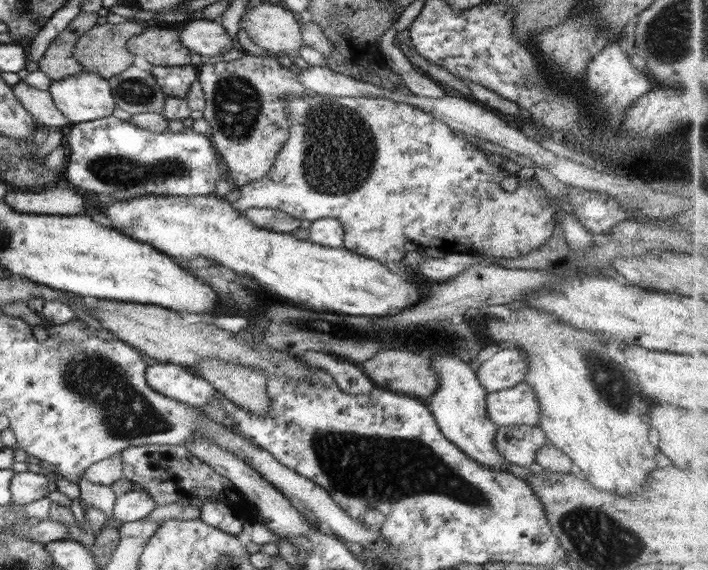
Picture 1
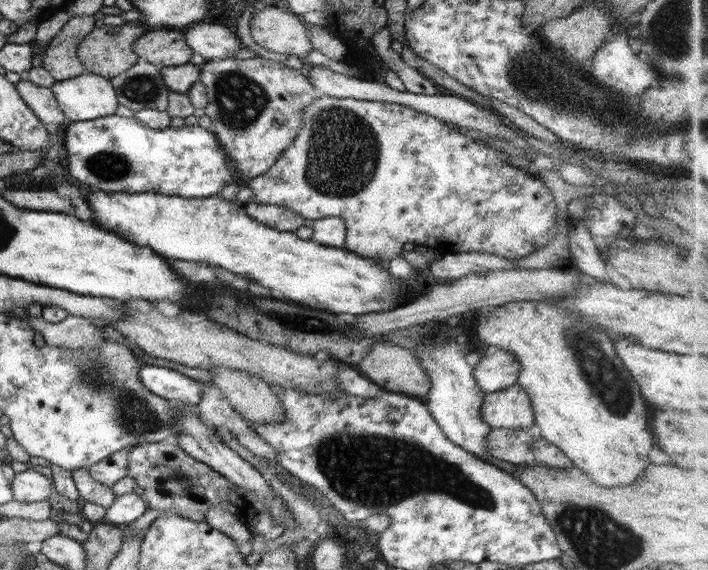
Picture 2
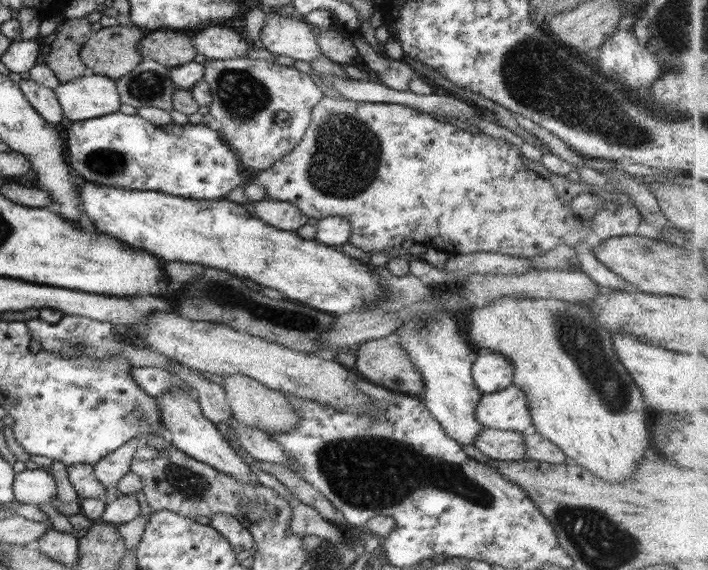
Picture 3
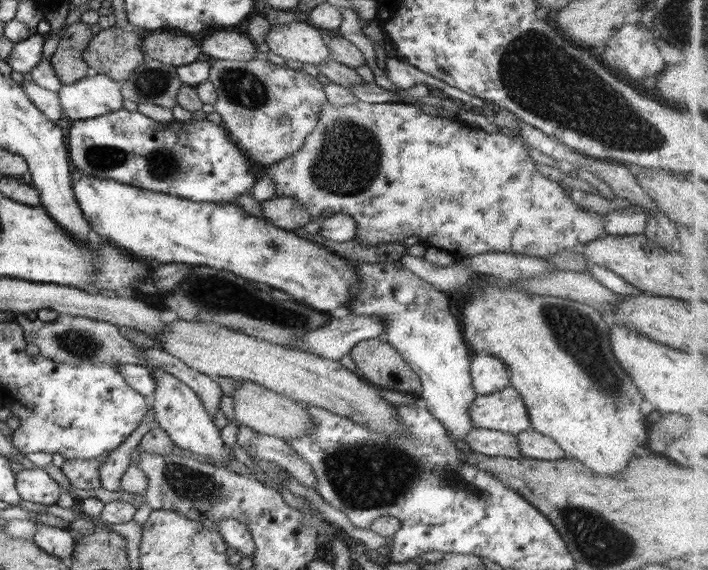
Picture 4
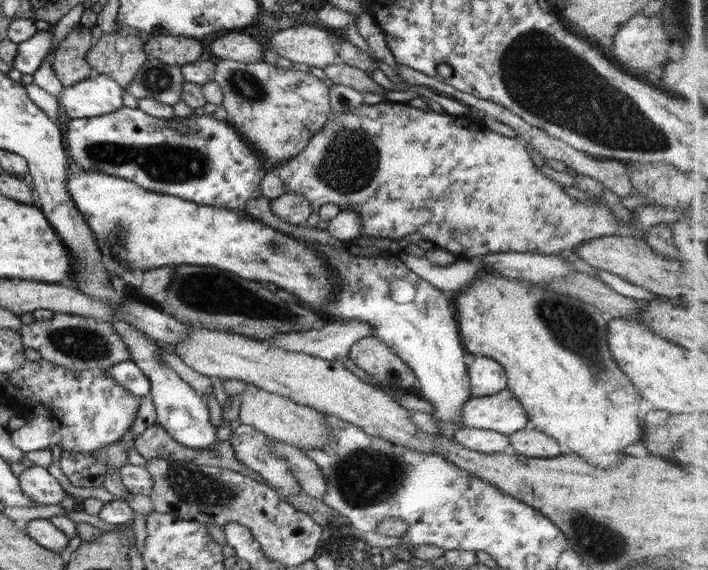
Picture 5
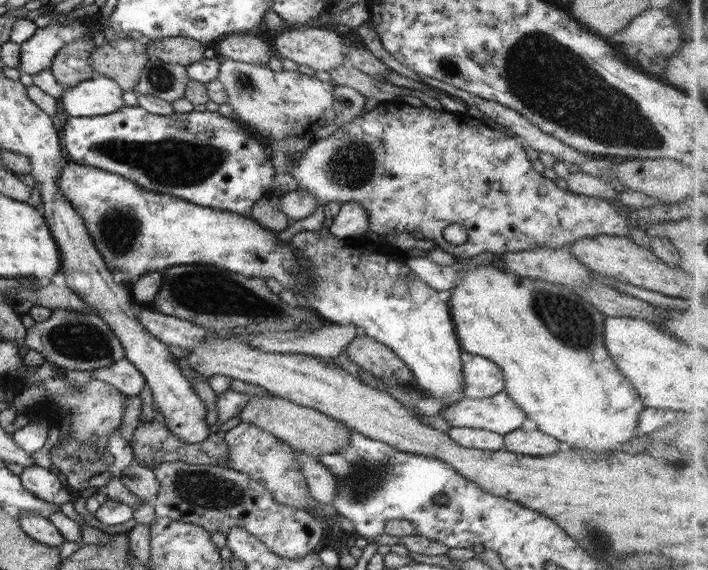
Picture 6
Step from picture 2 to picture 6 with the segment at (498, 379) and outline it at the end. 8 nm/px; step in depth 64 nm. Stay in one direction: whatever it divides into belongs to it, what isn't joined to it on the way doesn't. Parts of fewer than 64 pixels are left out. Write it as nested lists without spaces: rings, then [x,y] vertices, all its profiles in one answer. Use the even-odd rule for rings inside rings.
[[[462,352],[463,398],[490,398],[505,390],[503,370],[482,356]]]

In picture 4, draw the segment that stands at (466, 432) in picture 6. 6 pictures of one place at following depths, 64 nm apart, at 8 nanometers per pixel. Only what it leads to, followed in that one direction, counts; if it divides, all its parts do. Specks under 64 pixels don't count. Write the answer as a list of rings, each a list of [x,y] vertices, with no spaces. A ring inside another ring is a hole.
[[[474,428],[472,432],[466,433],[461,440],[474,452],[486,456],[518,458],[523,455],[520,452],[516,435],[506,432]]]

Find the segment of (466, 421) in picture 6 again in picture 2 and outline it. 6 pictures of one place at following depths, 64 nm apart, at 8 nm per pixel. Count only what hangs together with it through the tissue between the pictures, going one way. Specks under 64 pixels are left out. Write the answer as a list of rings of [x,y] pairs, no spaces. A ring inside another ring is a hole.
[[[516,382],[507,389],[485,393],[482,421],[492,429],[528,429],[535,424],[528,393]]]

